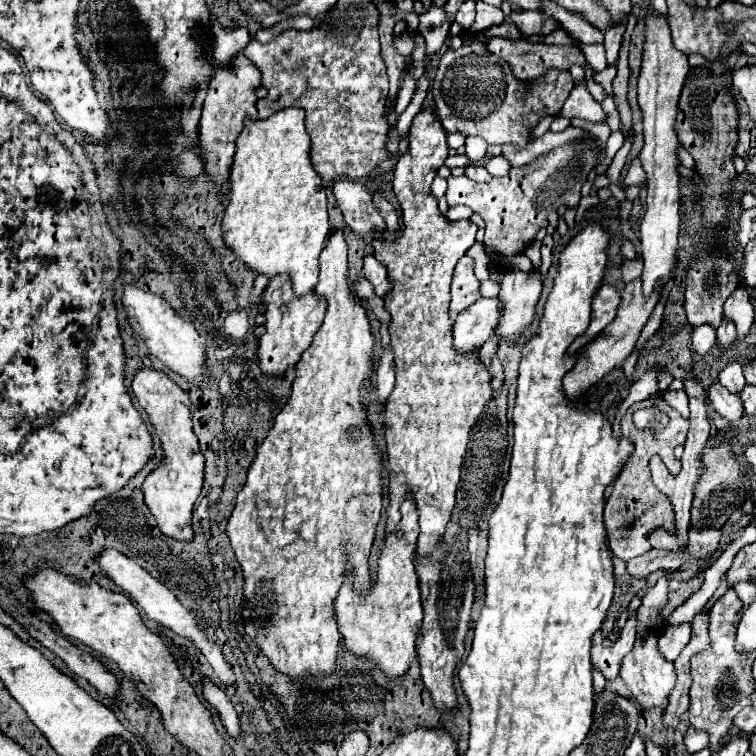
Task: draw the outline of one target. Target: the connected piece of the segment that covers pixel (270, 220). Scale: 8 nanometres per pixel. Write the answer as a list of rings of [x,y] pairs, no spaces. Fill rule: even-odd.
[[[288,107],[288,109],[282,109],[280,113],[268,117],[268,119],[258,119],[258,121],[248,121],[248,125],[244,127],[244,131],[240,133],[238,141],[236,141],[236,155],[234,155],[234,163],[232,163],[232,173],[230,173],[230,201],[228,201],[228,207],[224,211],[224,217],[222,217],[222,233],[224,233],[224,243],[226,247],[242,261],[248,265],[248,269],[252,269],[254,273],[258,275],[266,275],[266,277],[274,277],[274,275],[282,275],[286,273],[292,281],[292,289],[298,297],[310,293],[314,287],[316,287],[316,281],[318,281],[318,257],[320,257],[320,251],[324,249],[324,241],[330,233],[330,223],[328,223],[328,209],[326,209],[326,191],[324,191],[324,183],[320,179],[320,175],[312,169],[312,163],[310,163],[310,137],[306,133],[306,127],[304,127],[304,111],[302,109],[296,109],[296,107]]]

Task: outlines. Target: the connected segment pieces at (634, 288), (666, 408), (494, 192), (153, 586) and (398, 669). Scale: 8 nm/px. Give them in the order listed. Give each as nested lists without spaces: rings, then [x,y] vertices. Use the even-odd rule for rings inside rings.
[[[634,279],[632,283],[628,283],[622,291],[622,303],[618,305],[616,317],[614,321],[602,331],[598,333],[598,337],[594,337],[588,345],[584,345],[584,349],[580,351],[580,355],[576,357],[576,365],[572,367],[572,371],[568,371],[562,379],[562,389],[564,395],[570,399],[576,399],[580,395],[584,395],[594,383],[598,383],[606,373],[610,373],[616,365],[624,363],[624,359],[632,353],[634,343],[638,339],[640,329],[646,325],[648,317],[652,315],[652,309],[656,307],[656,293],[650,299],[644,299],[642,295],[642,285],[640,279]]]
[[[646,399],[646,401],[634,403],[626,411],[626,415],[620,423],[622,423],[622,433],[624,433],[626,439],[632,441],[634,451],[632,451],[632,457],[628,457],[628,461],[626,461],[626,465],[624,465],[616,485],[614,485],[612,497],[604,507],[604,523],[606,523],[612,553],[616,557],[624,559],[624,561],[630,561],[630,559],[634,559],[634,557],[638,557],[638,555],[652,549],[648,539],[646,539],[650,531],[654,531],[656,527],[664,527],[670,533],[674,531],[674,509],[672,509],[668,497],[664,493],[660,493],[660,489],[654,485],[650,469],[648,469],[648,459],[656,453],[670,467],[672,457],[674,457],[674,447],[686,441],[686,433],[688,433],[690,423],[676,409],[672,409],[664,399]],[[644,407],[656,407],[656,409],[664,411],[670,417],[670,425],[664,431],[656,433],[656,435],[650,433],[650,431],[638,431],[632,423],[632,413],[638,411],[638,409],[644,409]]]
[[[600,141],[590,143],[576,143],[576,145],[564,145],[554,151],[550,151],[544,157],[538,157],[534,163],[524,167],[512,167],[508,175],[504,177],[492,177],[486,183],[476,183],[462,177],[448,177],[448,189],[446,189],[446,201],[448,207],[466,205],[474,213],[480,213],[486,223],[486,235],[484,235],[484,247],[496,255],[496,257],[516,257],[522,255],[532,241],[536,239],[536,233],[544,227],[548,227],[548,215],[552,211],[558,211],[562,205],[566,209],[578,207],[580,201],[580,189],[590,173],[590,169],[596,163],[596,155],[602,149]]]
[[[102,549],[102,551],[96,555],[94,561],[96,561],[96,565],[100,567],[100,571],[102,571],[108,579],[112,579],[112,581],[146,613],[148,619],[152,619],[152,621],[156,621],[156,623],[162,623],[164,627],[172,629],[174,633],[178,633],[178,635],[182,635],[182,637],[192,639],[194,645],[204,653],[204,657],[208,659],[208,663],[214,667],[216,675],[218,675],[226,685],[232,685],[232,683],[234,683],[232,667],[224,661],[224,657],[222,657],[222,653],[220,653],[220,647],[206,639],[206,635],[202,633],[202,629],[200,629],[194,613],[188,611],[188,609],[184,609],[184,607],[180,605],[180,601],[174,597],[174,593],[172,593],[166,585],[162,585],[162,583],[160,583],[158,579],[154,579],[148,571],[144,571],[138,563],[134,563],[132,559],[128,559],[126,555],[122,555],[122,553],[116,551],[116,549]]]
[[[408,497],[402,507],[402,521],[396,531],[386,537],[378,561],[378,575],[372,583],[368,595],[358,595],[352,589],[352,581],[346,579],[338,591],[334,617],[338,631],[344,637],[344,647],[360,659],[374,663],[388,679],[398,679],[408,673],[410,665],[416,661],[416,641],[420,639],[422,623],[422,603],[418,589],[418,575],[414,569],[414,547],[418,537],[418,513],[414,499]]]

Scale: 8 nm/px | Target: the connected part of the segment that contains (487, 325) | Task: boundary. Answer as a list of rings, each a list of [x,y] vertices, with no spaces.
[[[480,299],[476,305],[470,305],[464,313],[460,313],[452,327],[454,349],[458,353],[470,353],[474,349],[480,349],[498,325],[498,309],[498,299]]]

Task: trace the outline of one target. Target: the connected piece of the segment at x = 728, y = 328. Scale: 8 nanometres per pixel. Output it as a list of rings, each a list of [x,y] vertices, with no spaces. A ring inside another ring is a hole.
[[[724,319],[722,325],[716,329],[716,347],[720,351],[724,351],[726,347],[730,347],[732,343],[736,341],[736,329],[734,329],[734,323]]]

